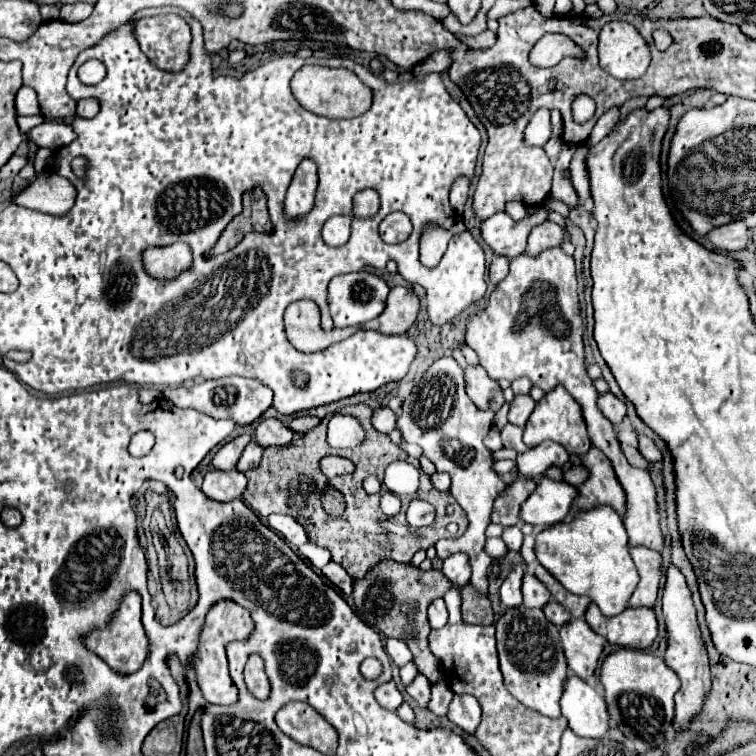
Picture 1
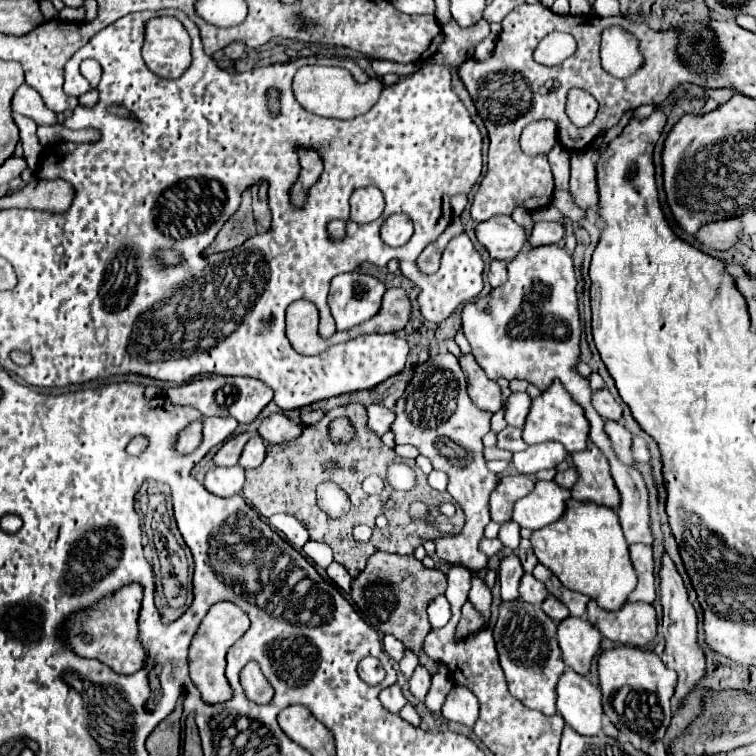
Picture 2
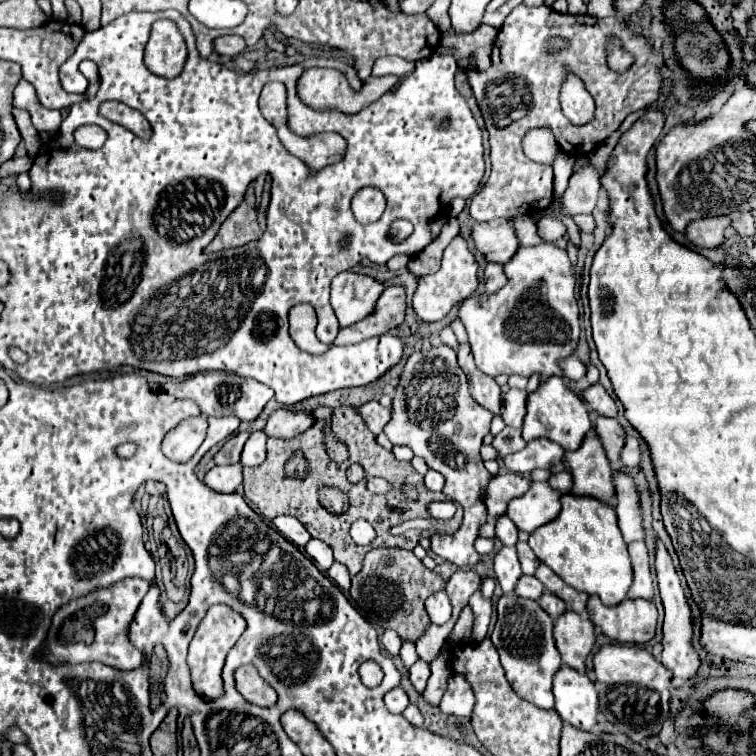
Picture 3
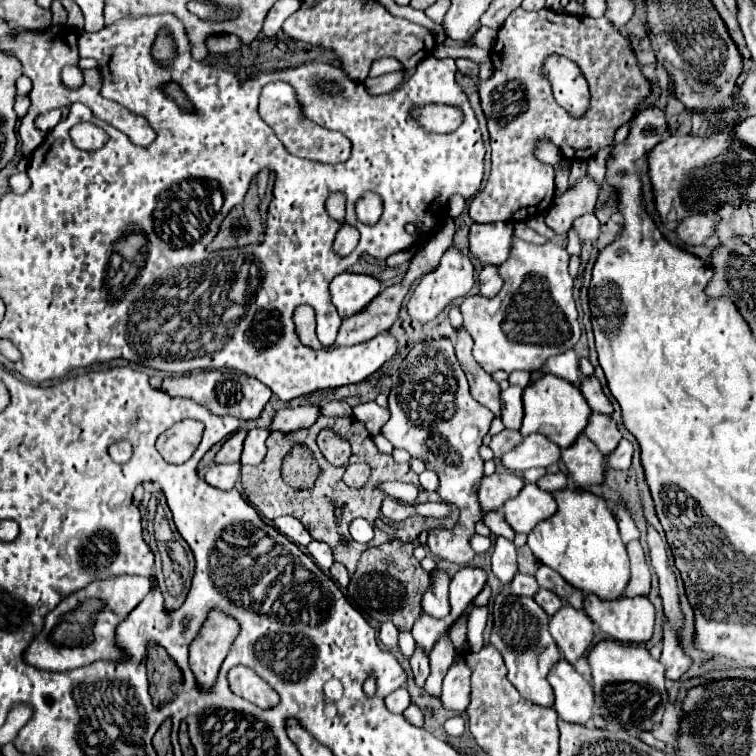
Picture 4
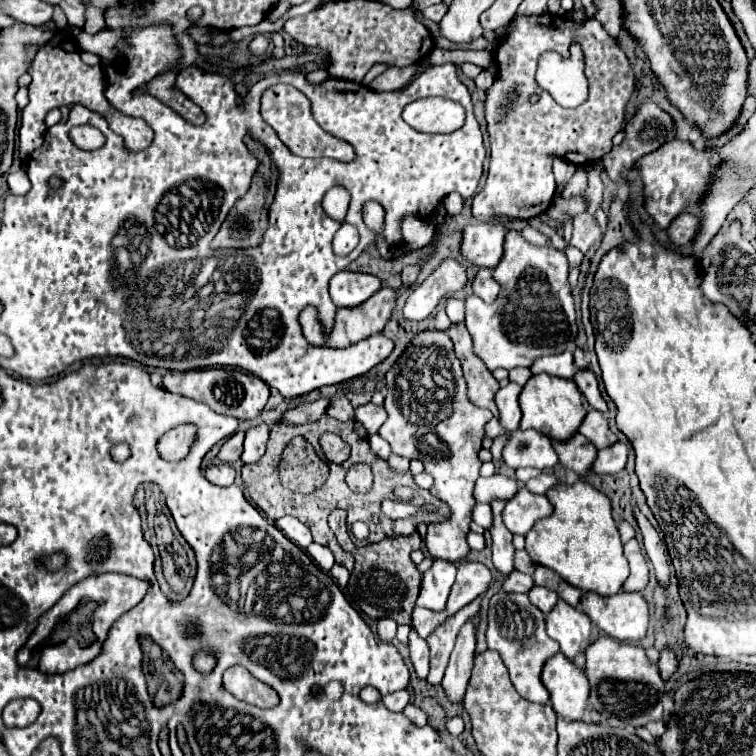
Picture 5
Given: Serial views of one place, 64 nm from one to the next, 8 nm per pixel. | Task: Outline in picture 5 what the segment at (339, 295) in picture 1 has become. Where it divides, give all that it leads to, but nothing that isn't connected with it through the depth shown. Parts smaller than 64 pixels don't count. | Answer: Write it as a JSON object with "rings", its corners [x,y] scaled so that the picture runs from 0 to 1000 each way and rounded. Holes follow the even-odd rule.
{"rings":[[[447,360],[437,370],[437,392],[447,407],[468,407],[503,384],[503,370],[492,362]]]}

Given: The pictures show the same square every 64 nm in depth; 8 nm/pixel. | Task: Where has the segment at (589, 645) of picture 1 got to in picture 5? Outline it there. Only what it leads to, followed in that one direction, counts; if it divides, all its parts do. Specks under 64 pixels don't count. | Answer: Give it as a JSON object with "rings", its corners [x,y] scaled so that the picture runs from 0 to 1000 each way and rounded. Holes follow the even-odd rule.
{"rings":[[[741,794],[741,799],[735,799],[728,812],[722,812],[722,820],[725,841],[730,841],[730,847],[741,852],[741,862],[751,873],[759,873],[759,868],[778,854],[783,823],[765,804],[757,804],[754,799],[746,799],[746,794]]]}

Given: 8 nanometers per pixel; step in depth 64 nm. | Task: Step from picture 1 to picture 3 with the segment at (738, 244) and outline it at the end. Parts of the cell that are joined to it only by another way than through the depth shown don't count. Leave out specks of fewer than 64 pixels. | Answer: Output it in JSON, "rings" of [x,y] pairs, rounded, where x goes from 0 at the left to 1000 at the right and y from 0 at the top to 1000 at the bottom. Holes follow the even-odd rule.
{"rings":[[[944,286],[910,299],[907,312],[926,328],[950,328],[958,323],[958,304],[968,296],[966,286]]]}

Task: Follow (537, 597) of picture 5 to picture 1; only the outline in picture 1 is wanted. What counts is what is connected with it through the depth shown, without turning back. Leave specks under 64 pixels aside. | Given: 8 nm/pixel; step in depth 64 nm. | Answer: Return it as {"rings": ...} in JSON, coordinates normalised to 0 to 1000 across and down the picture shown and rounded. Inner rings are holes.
{"rings":[[[730,794],[720,802],[720,812],[722,812],[722,820],[735,825],[738,831],[751,825],[751,820],[757,820],[757,812],[743,799],[735,799],[735,794]]]}

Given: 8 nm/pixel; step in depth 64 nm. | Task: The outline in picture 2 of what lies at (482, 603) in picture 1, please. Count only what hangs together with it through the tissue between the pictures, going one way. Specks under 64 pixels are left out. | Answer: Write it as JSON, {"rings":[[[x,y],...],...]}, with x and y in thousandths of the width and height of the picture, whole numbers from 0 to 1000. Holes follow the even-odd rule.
{"rings":[[[618,794],[615,806],[610,808],[610,819],[603,831],[602,841],[604,845],[616,844],[620,839],[626,837],[624,833],[635,833],[640,825],[643,825],[640,815]]]}

